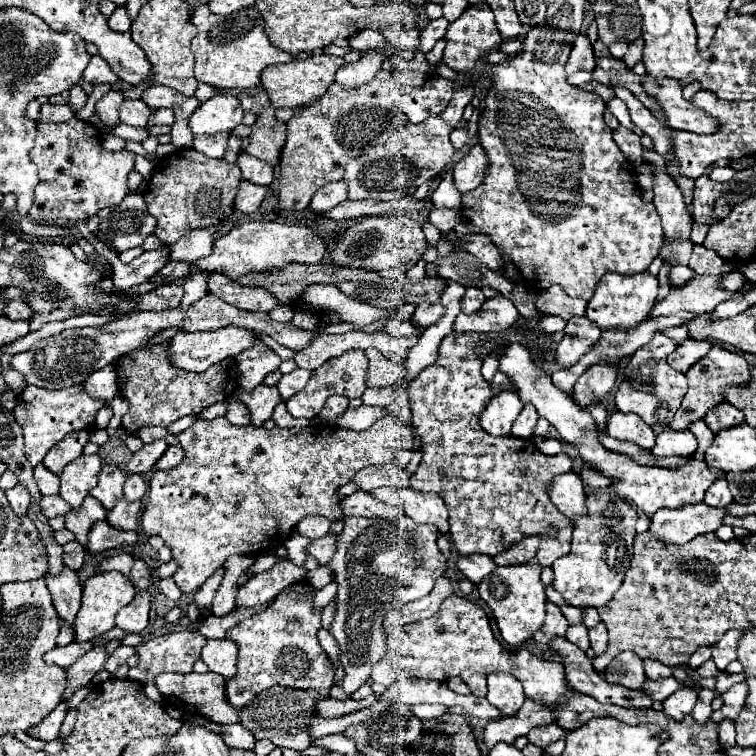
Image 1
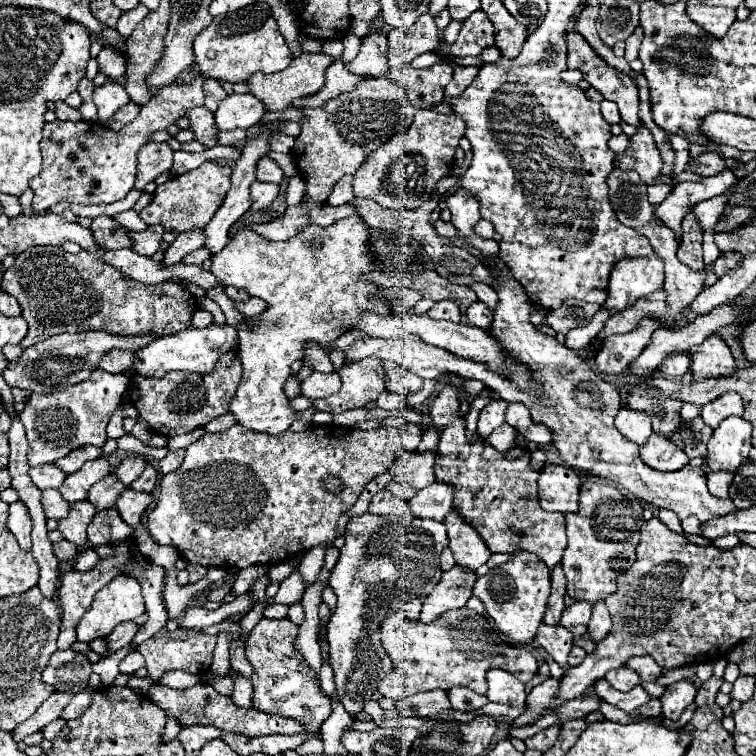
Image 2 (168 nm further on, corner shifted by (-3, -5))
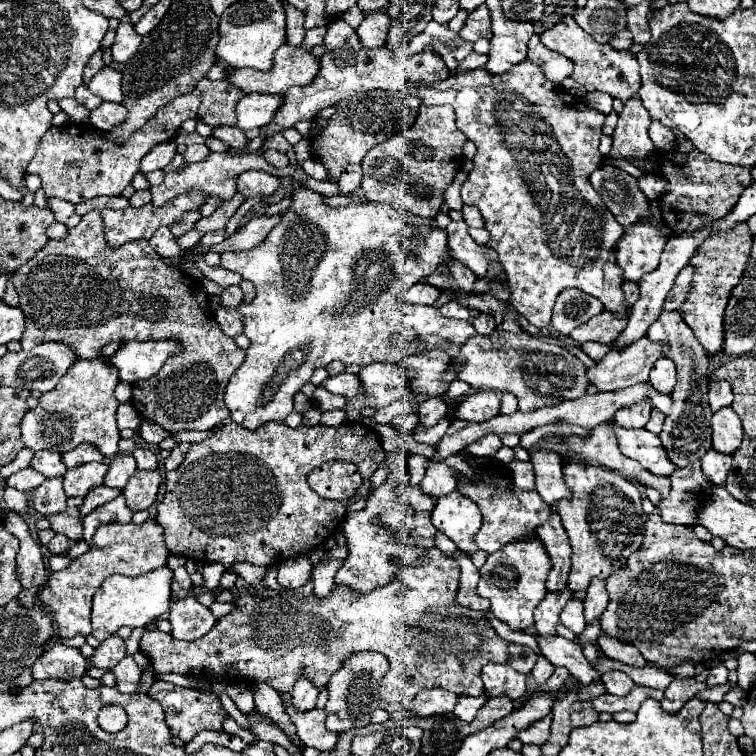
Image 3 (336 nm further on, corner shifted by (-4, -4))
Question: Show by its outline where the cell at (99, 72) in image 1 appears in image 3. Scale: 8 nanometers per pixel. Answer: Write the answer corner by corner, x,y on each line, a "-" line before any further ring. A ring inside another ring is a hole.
125,14
119,22
119,28
117,28
117,38
111,46
113,50
113,58
117,62
127,62
139,48
141,44
141,36
135,32
131,20
129,20
129,14

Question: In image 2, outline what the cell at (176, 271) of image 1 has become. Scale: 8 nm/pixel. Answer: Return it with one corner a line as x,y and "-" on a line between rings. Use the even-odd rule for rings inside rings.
198,249
198,251
194,251
192,255
186,255
186,257
182,259
182,263
184,263
184,265
202,265
208,257
210,257
210,253
206,253
206,249

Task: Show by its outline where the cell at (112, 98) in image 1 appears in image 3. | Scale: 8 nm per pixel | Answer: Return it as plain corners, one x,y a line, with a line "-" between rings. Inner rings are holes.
111,66
101,68
87,82
87,88
95,96
99,96
103,100
109,100
109,102
121,102
121,98
123,98
123,92
121,92
121,74
117,70
113,70

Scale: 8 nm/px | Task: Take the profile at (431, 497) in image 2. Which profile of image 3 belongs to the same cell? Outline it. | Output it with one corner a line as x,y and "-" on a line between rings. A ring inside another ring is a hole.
441,462
429,464
425,478
421,480
421,488
429,496
439,496
441,492
453,492
457,488
457,480
459,480
459,470
449,468

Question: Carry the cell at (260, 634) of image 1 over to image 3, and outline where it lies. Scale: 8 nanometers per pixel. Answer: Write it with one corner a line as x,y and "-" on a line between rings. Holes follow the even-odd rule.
291,696
283,698
287,714
291,716
291,722
297,726
297,736
305,746
313,746
319,752
329,752
337,744
339,736
327,732
323,724
323,710
313,710
313,712
291,712

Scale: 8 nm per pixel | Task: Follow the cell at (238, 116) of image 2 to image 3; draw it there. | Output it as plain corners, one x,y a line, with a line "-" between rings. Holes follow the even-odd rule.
247,94
237,104
237,126
241,130
261,128
267,126
277,110
283,106
285,96
271,96
271,94

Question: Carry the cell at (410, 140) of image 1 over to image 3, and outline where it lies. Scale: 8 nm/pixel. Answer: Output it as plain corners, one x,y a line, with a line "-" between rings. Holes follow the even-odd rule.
421,104
417,122
391,140
377,144
363,158
363,182
367,200
387,202
395,208
407,210
415,216
435,218
445,202
443,194
453,182
455,174
463,168
463,144
467,136
455,126
453,108
443,106
425,106

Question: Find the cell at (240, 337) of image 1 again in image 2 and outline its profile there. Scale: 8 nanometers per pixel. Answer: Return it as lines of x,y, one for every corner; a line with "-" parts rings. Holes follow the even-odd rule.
208,325
204,329
184,329
180,333
174,333
174,335
164,335
164,337
158,337
156,341
152,341
150,345
146,345
146,349
134,353
134,371
136,373
142,373
142,375
148,375
148,377
162,377
170,371
190,371
190,373
210,373
216,365
216,361
228,353
228,351
234,351
236,349
236,343
238,343
238,331
236,327
232,325

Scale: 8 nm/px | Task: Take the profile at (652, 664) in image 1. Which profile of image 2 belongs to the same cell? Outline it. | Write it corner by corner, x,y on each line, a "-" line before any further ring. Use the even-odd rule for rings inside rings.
644,655
644,657
630,657
630,661
626,663
628,667
632,667
632,669
636,669
636,673
640,675
640,679
642,681
656,681
660,675
662,675
662,667
652,659
652,657
648,657
648,655

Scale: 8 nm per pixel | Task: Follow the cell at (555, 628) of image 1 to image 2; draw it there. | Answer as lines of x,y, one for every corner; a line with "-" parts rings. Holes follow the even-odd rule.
558,565
558,569
552,571
552,589
550,589
550,597
548,597
548,611
544,617
544,625
552,625
552,627
560,625
560,617
566,607
564,595
566,595
566,583
564,583
562,567

